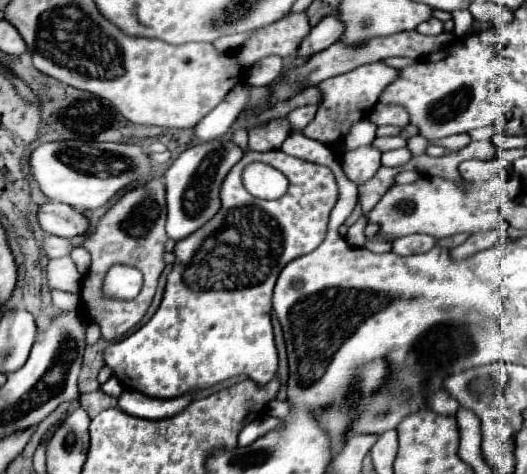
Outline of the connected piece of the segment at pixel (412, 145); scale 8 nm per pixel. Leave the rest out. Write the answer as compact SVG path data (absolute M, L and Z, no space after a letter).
M416 134L407 140L406 147L413 156L418 156L425 153L427 145L427 140L424 137L421 137L421 135Z

